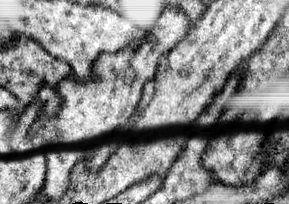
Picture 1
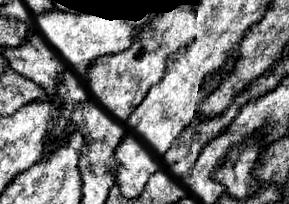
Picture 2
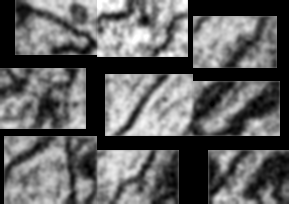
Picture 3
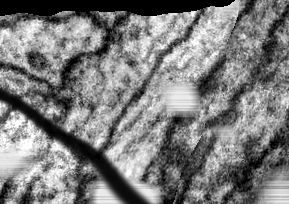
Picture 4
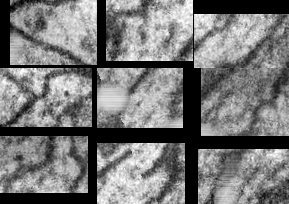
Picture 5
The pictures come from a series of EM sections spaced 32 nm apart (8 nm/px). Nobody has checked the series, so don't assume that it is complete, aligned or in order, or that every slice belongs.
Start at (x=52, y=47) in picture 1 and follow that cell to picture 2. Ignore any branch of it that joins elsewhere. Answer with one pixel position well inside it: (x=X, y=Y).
(x=71, y=43)

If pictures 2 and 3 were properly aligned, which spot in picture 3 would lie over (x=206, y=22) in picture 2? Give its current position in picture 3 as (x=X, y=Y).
(x=202, y=46)

